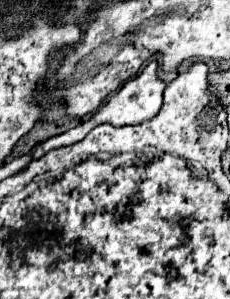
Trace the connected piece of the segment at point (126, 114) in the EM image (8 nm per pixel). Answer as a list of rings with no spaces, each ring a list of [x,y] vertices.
[[[150,62],[150,64],[144,68],[144,72],[140,72],[136,78],[128,80],[128,82],[126,82],[112,98],[108,98],[108,102],[102,104],[100,110],[96,110],[88,120],[80,122],[76,128],[70,128],[68,132],[64,132],[64,134],[60,134],[60,136],[54,136],[54,138],[50,138],[50,140],[44,140],[44,142],[32,152],[32,160],[42,158],[46,152],[50,152],[50,150],[54,150],[54,148],[62,148],[62,146],[70,146],[70,144],[74,144],[74,142],[80,142],[94,126],[98,126],[98,124],[102,124],[102,122],[110,122],[110,124],[114,124],[114,126],[124,126],[124,124],[140,124],[140,122],[144,122],[144,120],[154,118],[154,116],[158,114],[158,110],[162,108],[162,92],[164,92],[164,88],[166,88],[166,84],[158,80],[156,68],[158,68],[156,62]]]

